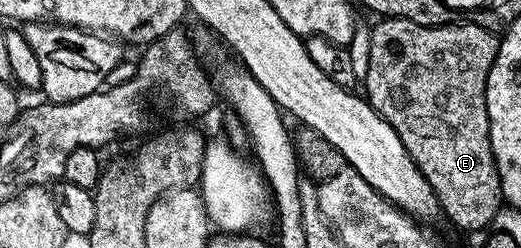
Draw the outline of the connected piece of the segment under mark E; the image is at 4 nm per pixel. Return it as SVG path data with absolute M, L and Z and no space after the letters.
M385 18L379 23L382 24L373 24L371 28L371 56L367 74L363 77L363 84L365 84L364 95L372 108L395 130L395 134L399 134L407 154L411 154L415 166L419 166L419 170L427 178L427 182L431 182L431 190L435 190L437 200L441 203L443 216L446 216L455 227L462 228L465 232L477 232L480 228L488 229L492 225L494 218L496 218L497 212L503 208L501 183L499 182L499 174L497 173L495 158L491 150L487 98L485 97L489 71L497 57L498 37L487 29L470 22L464 22L464 24L454 22L436 28L428 28L427 26L416 25L415 22L394 18Z

